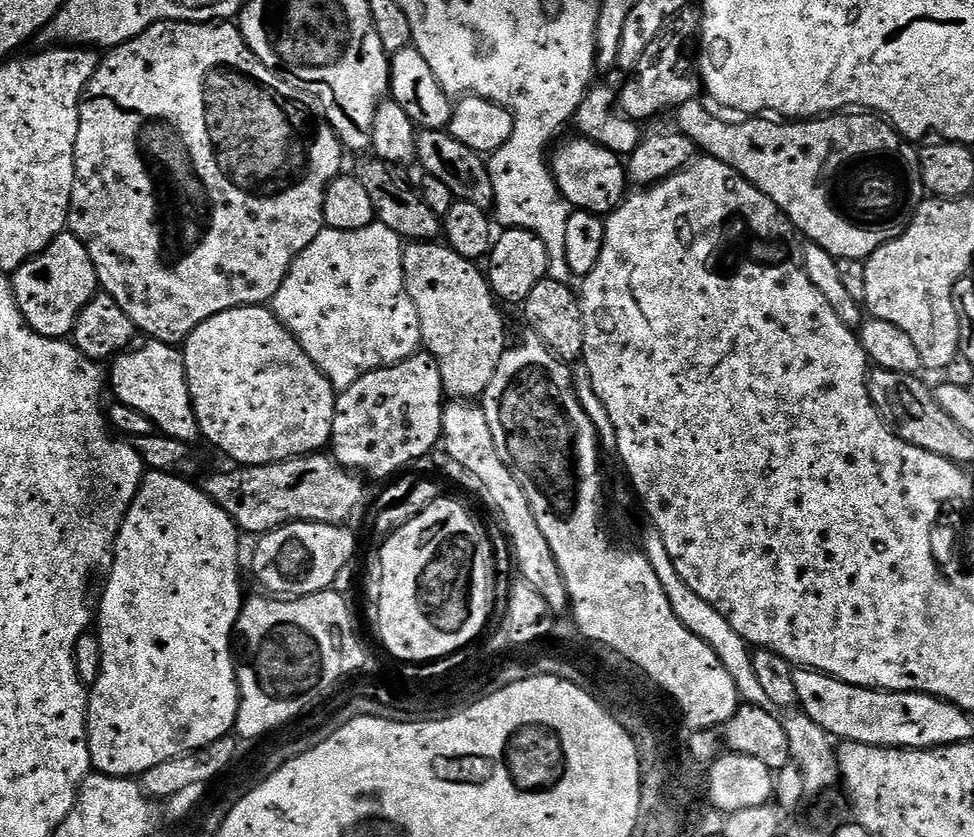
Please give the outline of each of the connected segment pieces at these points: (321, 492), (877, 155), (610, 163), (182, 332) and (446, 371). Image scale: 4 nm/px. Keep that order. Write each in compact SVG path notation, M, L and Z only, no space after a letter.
M309 454L296 456L292 460L279 460L273 464L254 464L240 466L237 472L216 472L202 481L204 493L213 500L226 514L232 516L241 533L256 532L263 534L272 532L287 524L297 522L314 522L315 524L342 524L347 525L348 519L360 508L364 500L364 484L355 472L349 472L328 454Z
M693 98L675 109L674 124L678 131L694 141L705 157L722 161L766 194L805 241L822 246L837 260L865 261L886 242L894 242L910 226L926 199L919 151L879 115L829 114L799 122L744 118L741 124L727 124L711 116L698 101Z
M576 138L573 144L558 149L556 157L551 157L550 167L558 190L567 198L573 209L581 212L615 212L624 203L630 188L625 161L615 152L583 138Z
M160 20L154 26L147 28L142 34L135 36L133 40L128 40L117 48L107 49L103 53L96 72L90 78L88 89L85 90L84 98L80 101L80 125L78 126L78 138L76 139L76 181L72 191L72 208L68 212L67 231L79 238L82 246L86 246L86 250L96 267L96 279L103 295L114 298L114 302L123 310L126 318L130 318L130 322L134 322L137 333L144 335L145 332L148 335L147 339L157 344L180 346L188 339L188 335L191 332L198 330L198 326L202 326L202 322L214 318L214 314L222 314L231 308L264 306L273 300L278 294L278 290L282 286L282 282L286 278L292 263L300 257L302 250L306 250L306 246L310 246L310 242L314 242L314 238L318 238L318 234L326 226L324 223L324 189L337 176L341 175L343 168L340 167L344 164L344 156L346 157L344 145L340 143L338 134L328 125L323 115L305 97L296 92L294 86L290 86L276 73L271 72L252 53L250 46L244 41L244 36L240 33L240 29L235 23L209 22L207 24L190 24L187 20Z
M412 242L404 249L402 270L404 271L404 285L414 302L414 310L418 310L418 318L420 319L420 342L423 351L429 352L438 362L438 366L442 370L442 386L444 387L445 393L453 400L475 401L477 398L483 397L484 392L487 391L494 378L494 374L498 370L501 358L504 357L506 343L504 344L504 316L500 313L501 305L498 303L496 295L493 294L492 288L488 284L488 277L482 271L481 265L475 260L462 258L462 254L458 254L453 248L448 247L447 243Z

